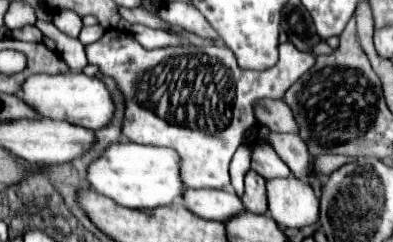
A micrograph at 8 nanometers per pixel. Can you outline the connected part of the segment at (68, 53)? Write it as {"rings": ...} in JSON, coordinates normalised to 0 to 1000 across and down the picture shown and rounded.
{"rings":[[[92,87],[92,112],[112,136],[112,153],[122,153],[122,161],[132,161],[142,178],[142,211],[158,227],[158,244],[178,277],[178,293],[204,302],[209,277],[224,269],[219,219],[214,219],[214,186],[198,161],[183,161],[183,153],[158,145],[132,95]]]}

